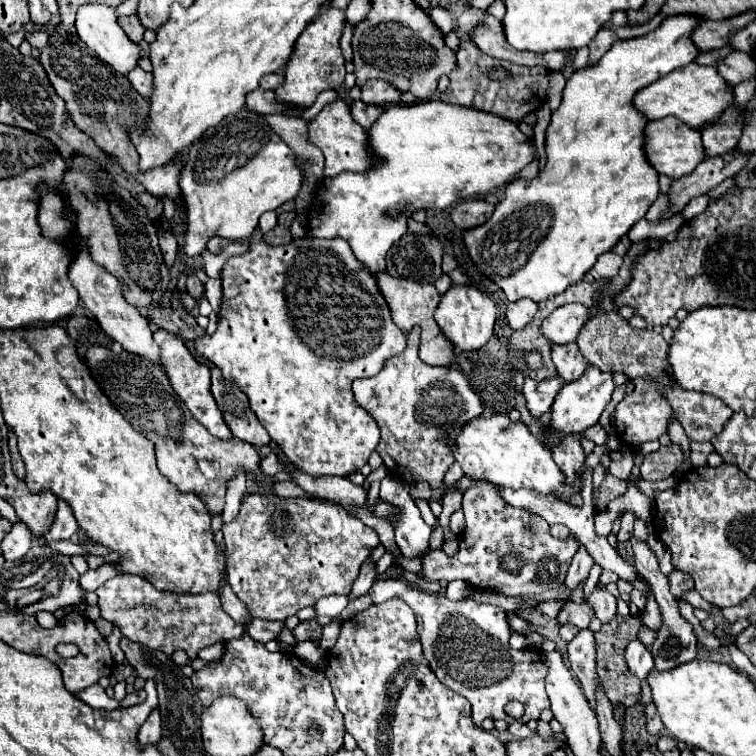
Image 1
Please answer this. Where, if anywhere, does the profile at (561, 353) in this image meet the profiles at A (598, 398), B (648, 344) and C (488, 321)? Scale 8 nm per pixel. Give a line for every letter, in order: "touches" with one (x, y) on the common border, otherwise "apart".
A: touches (578, 376)
B: touches (581, 353)
C: apart

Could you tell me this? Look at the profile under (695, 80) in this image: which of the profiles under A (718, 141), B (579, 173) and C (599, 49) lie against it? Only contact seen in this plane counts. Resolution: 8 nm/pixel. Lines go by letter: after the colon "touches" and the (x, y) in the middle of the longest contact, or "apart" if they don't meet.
A: touches (715, 119)
B: touches (652, 82)
C: apart

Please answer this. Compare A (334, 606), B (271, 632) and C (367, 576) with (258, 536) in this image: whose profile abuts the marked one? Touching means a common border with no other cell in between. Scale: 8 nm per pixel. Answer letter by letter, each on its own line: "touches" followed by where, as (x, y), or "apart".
A: touches (329, 595)
B: touches (267, 619)
C: touches (357, 576)

